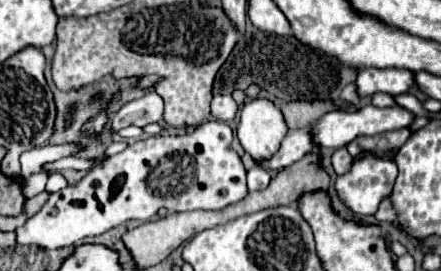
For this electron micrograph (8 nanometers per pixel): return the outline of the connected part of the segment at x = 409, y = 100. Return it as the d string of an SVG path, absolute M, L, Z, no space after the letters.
M403 93L403 95L395 95L393 99L395 99L395 103L401 103L401 107L409 107L409 111L417 111L417 117L425 115L425 109L423 109L423 105L419 103L419 99L415 95Z

